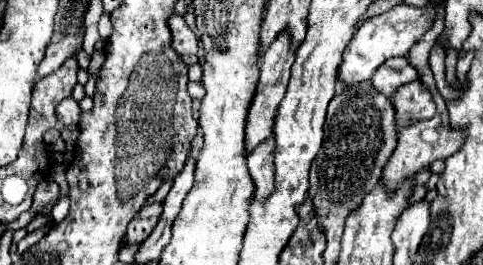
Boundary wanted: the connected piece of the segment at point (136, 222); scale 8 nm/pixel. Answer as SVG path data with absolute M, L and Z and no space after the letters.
M133 218L133 220L131 220L131 224L129 224L129 228L127 228L125 240L127 240L129 244L135 244L135 242L143 242L143 240L145 240L145 238L151 234L151 230L155 228L157 220L159 220L159 218L147 218L147 220L141 220L141 218Z

